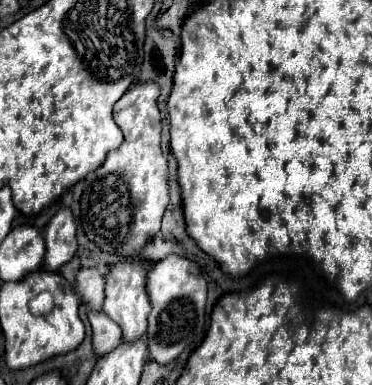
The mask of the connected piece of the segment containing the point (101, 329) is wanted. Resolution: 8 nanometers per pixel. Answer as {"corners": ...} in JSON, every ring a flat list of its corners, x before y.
{"corners":[[91,309,87,317,93,327,95,353,103,355,107,353,107,349,115,349,115,345,119,345,119,341,123,339,119,325,115,325,115,321,111,321,111,317,107,317,107,313,101,313,101,311]]}

